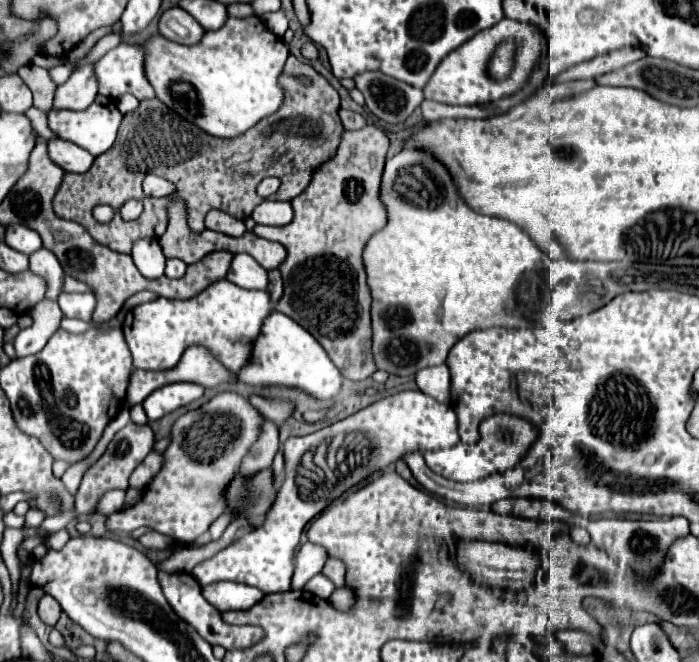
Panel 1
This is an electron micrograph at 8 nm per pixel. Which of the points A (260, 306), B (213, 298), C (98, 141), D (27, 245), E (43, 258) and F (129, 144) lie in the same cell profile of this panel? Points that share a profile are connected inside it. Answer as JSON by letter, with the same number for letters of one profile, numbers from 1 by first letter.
{"A":1,"B":1,"C":2,"D":3,"E":4,"F":5}

